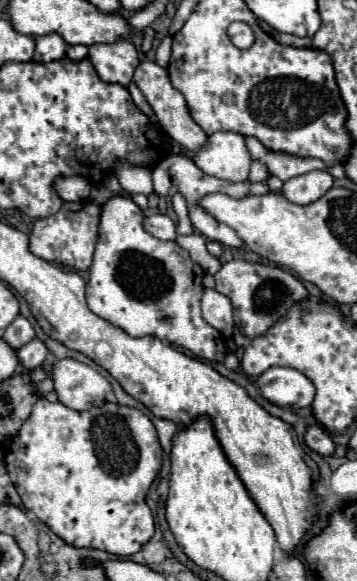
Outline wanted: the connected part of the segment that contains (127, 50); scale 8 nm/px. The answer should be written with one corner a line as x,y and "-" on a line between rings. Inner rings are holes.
124,37
110,45
90,45
88,59
92,61
102,81
128,87
138,65
138,51
132,39

